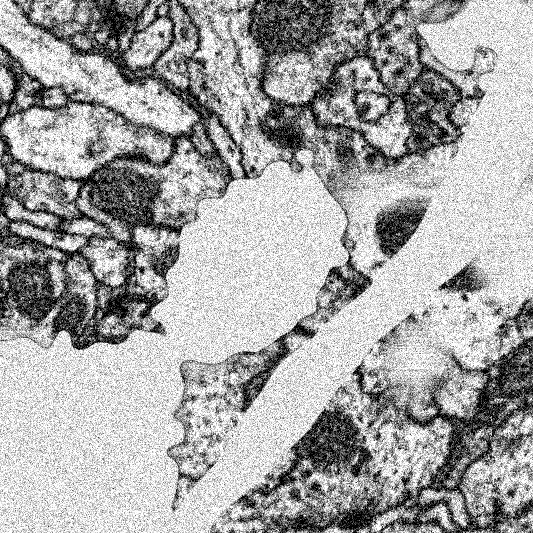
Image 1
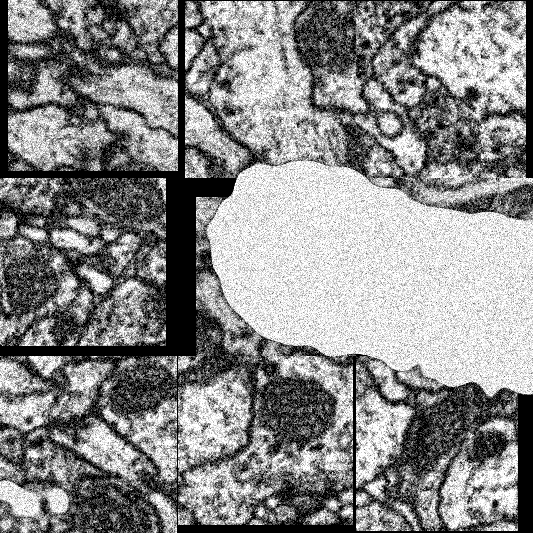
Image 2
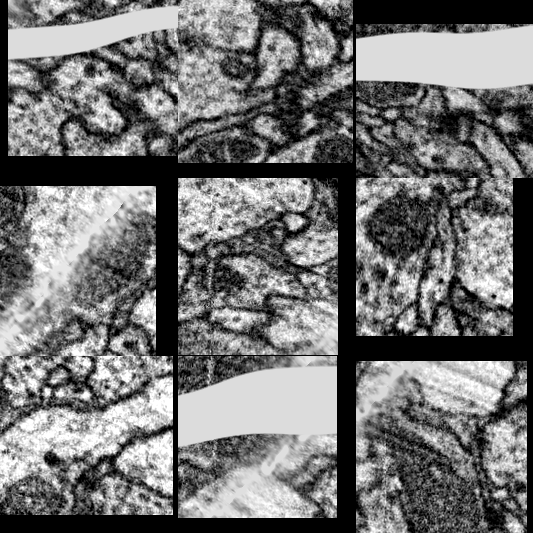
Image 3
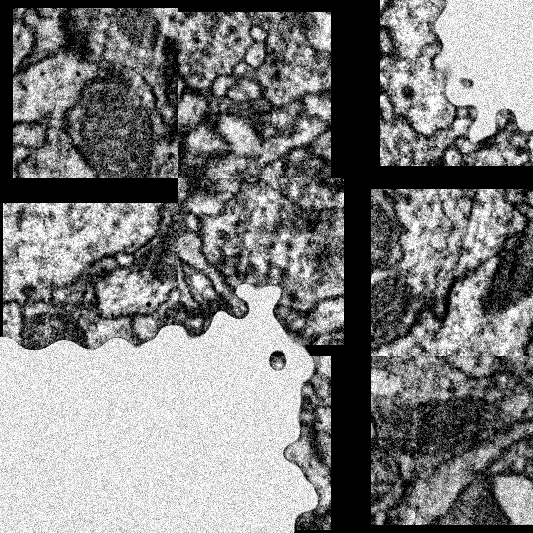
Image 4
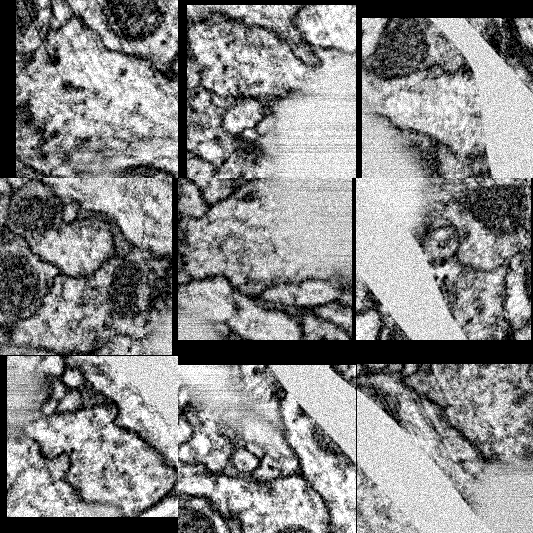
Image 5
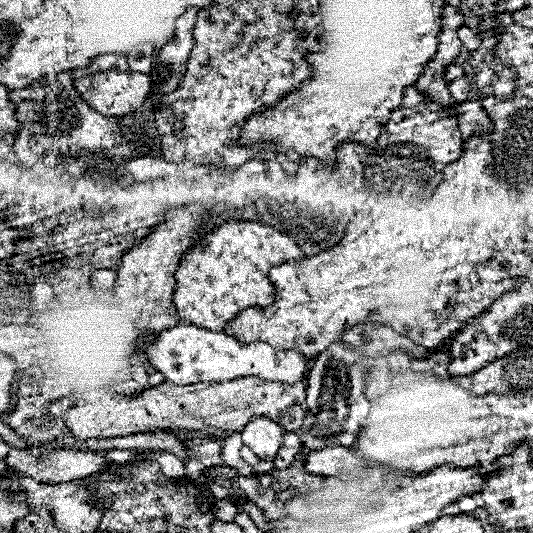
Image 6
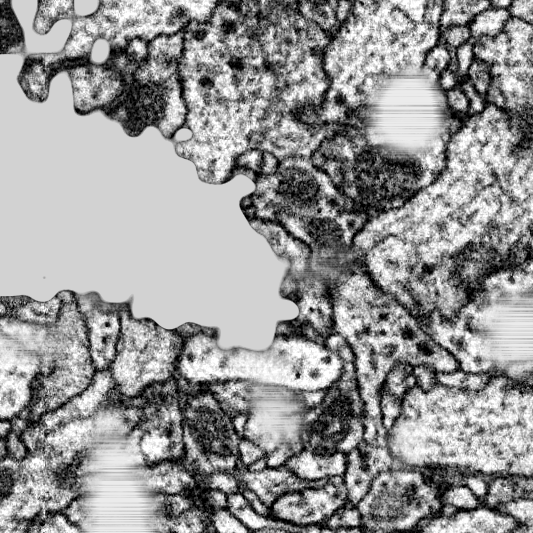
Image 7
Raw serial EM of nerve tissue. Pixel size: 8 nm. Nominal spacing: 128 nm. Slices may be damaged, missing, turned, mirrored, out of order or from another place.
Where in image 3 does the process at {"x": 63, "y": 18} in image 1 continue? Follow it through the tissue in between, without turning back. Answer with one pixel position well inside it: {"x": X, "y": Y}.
{"x": 124, "y": 362}

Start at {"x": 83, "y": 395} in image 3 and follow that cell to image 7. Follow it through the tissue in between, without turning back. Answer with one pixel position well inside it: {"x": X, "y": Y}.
{"x": 457, "y": 102}

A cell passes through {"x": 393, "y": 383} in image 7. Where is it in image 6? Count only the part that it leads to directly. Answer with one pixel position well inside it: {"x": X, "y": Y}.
{"x": 398, "y": 362}

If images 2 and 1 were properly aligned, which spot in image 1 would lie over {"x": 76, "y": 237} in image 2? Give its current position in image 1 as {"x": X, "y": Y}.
{"x": 76, "y": 238}

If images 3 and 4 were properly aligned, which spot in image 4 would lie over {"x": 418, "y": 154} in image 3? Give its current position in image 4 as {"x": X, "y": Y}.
{"x": 237, "y": 278}

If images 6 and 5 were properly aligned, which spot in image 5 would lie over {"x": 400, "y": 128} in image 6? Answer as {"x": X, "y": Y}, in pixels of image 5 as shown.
{"x": 297, "y": 509}

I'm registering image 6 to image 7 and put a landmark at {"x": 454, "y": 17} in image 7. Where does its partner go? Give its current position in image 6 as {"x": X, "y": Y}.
{"x": 463, "y": 18}

